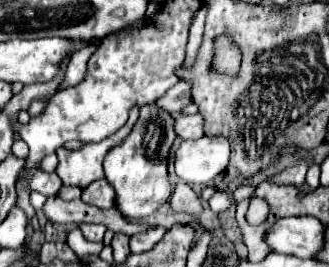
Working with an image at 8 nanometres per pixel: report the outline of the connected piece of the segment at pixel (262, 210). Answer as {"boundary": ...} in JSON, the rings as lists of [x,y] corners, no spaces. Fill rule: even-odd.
{"boundary":[[[252,199],[246,219],[251,225],[260,225],[265,221],[267,211],[269,211],[269,207],[267,207],[265,201],[261,201],[261,199]]]}

